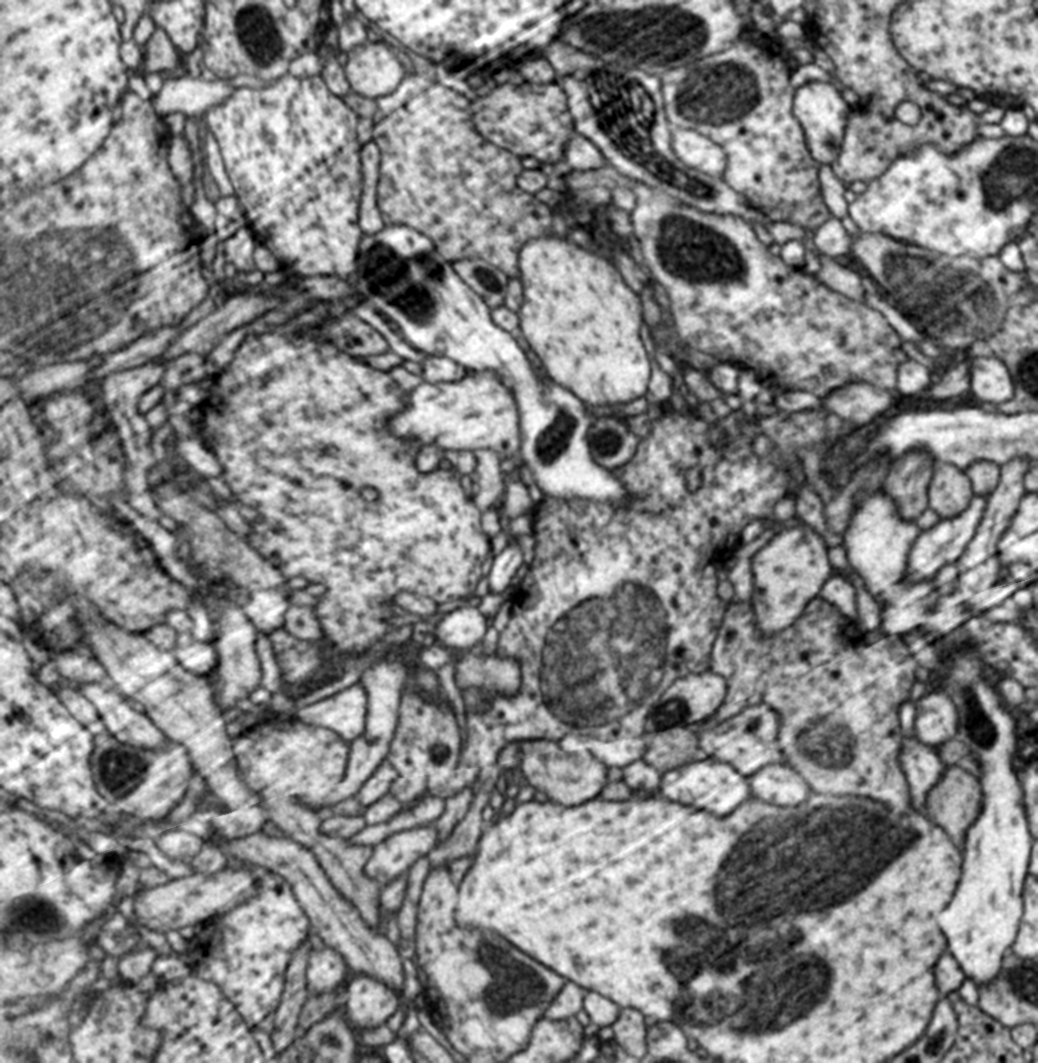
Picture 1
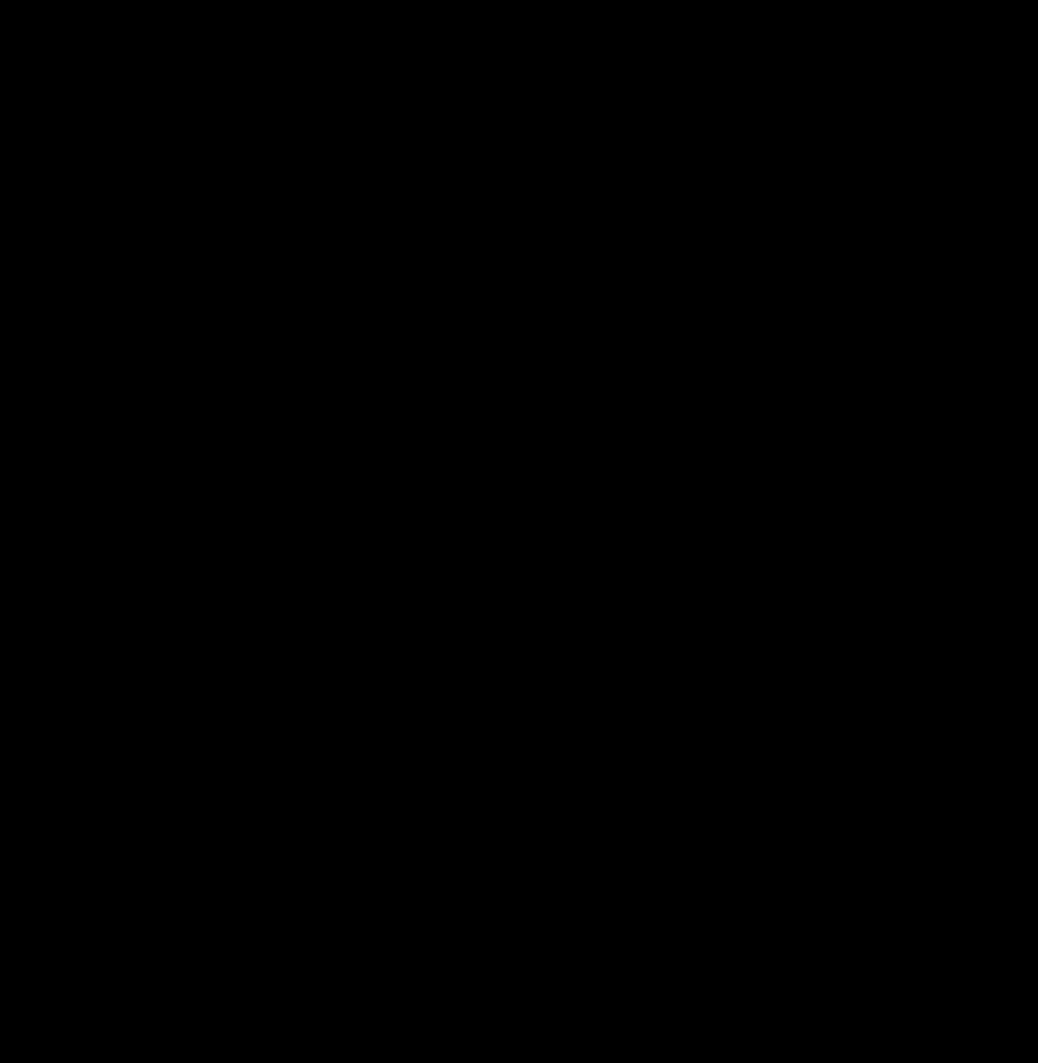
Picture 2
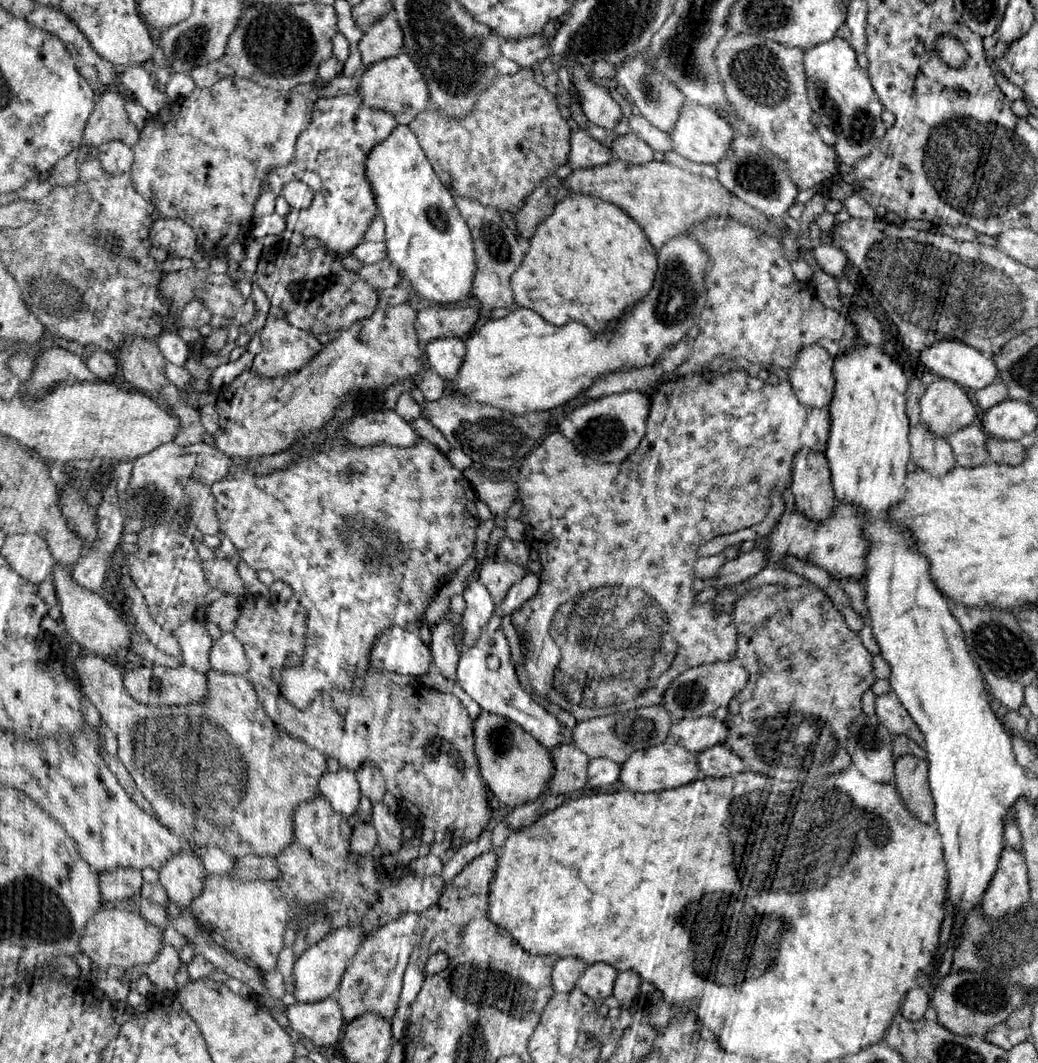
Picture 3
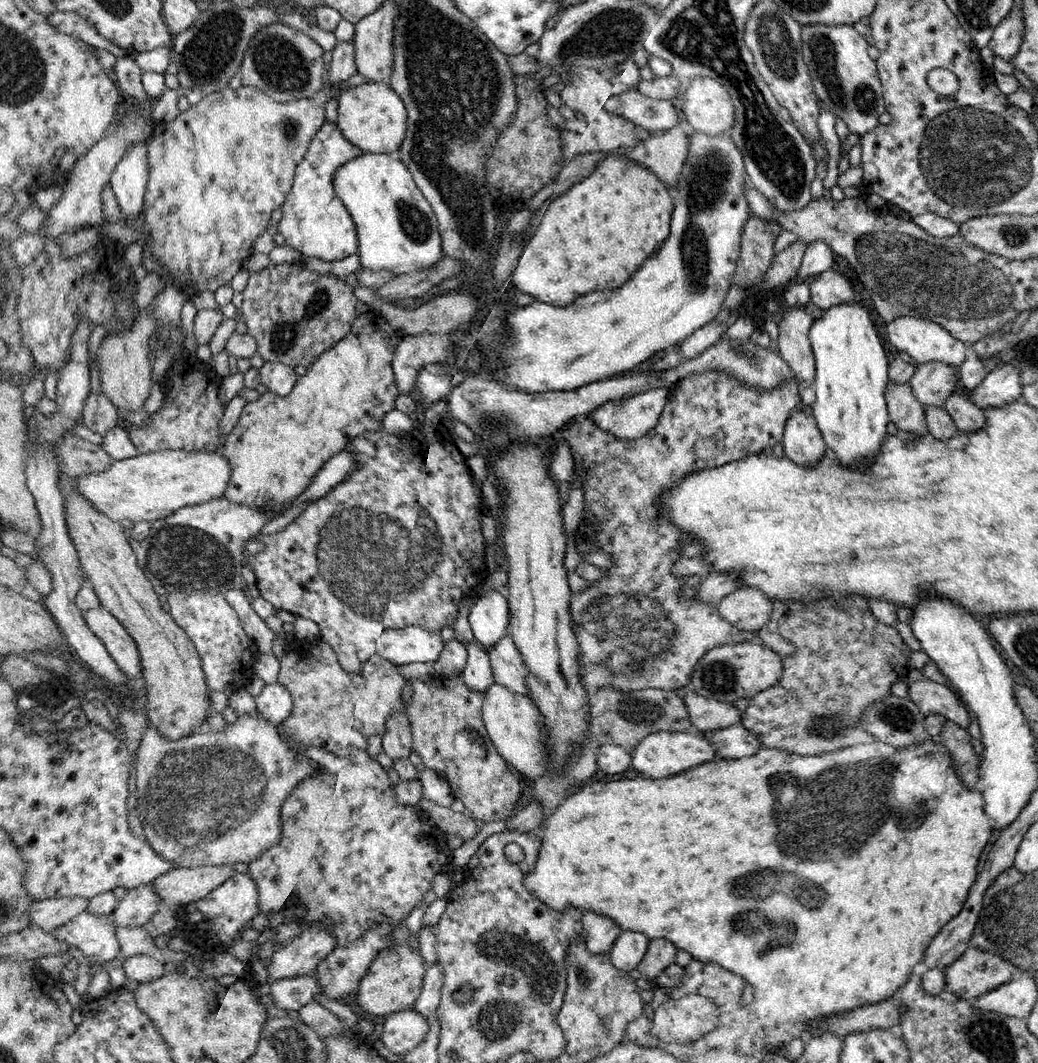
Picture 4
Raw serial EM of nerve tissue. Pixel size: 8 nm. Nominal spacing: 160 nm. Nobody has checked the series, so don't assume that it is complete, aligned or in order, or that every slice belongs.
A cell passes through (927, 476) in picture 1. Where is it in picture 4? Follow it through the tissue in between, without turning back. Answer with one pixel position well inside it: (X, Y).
(934, 383)

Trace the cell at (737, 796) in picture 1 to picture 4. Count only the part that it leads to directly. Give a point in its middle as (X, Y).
(666, 753)

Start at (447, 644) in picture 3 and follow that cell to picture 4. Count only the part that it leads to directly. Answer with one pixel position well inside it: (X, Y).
(478, 675)

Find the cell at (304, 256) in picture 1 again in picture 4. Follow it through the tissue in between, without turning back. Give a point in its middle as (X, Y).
(313, 218)

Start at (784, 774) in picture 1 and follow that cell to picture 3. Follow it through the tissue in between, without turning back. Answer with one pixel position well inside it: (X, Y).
(718, 762)

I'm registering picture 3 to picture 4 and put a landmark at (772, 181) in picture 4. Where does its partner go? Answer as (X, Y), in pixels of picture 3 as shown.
(760, 199)

